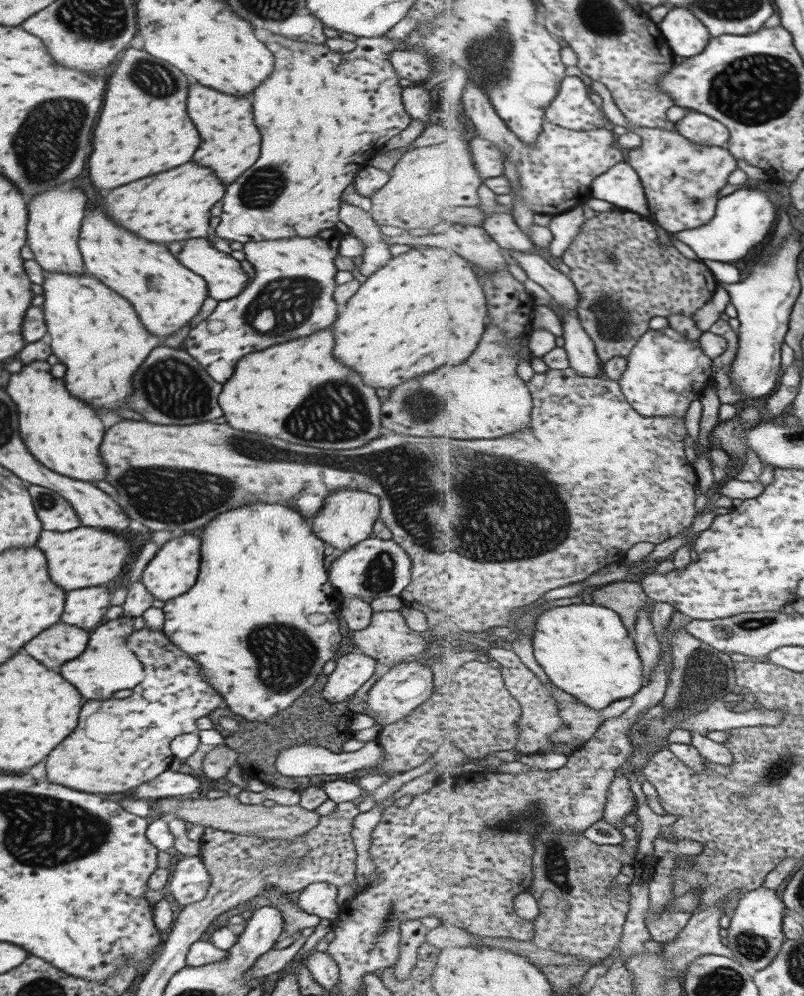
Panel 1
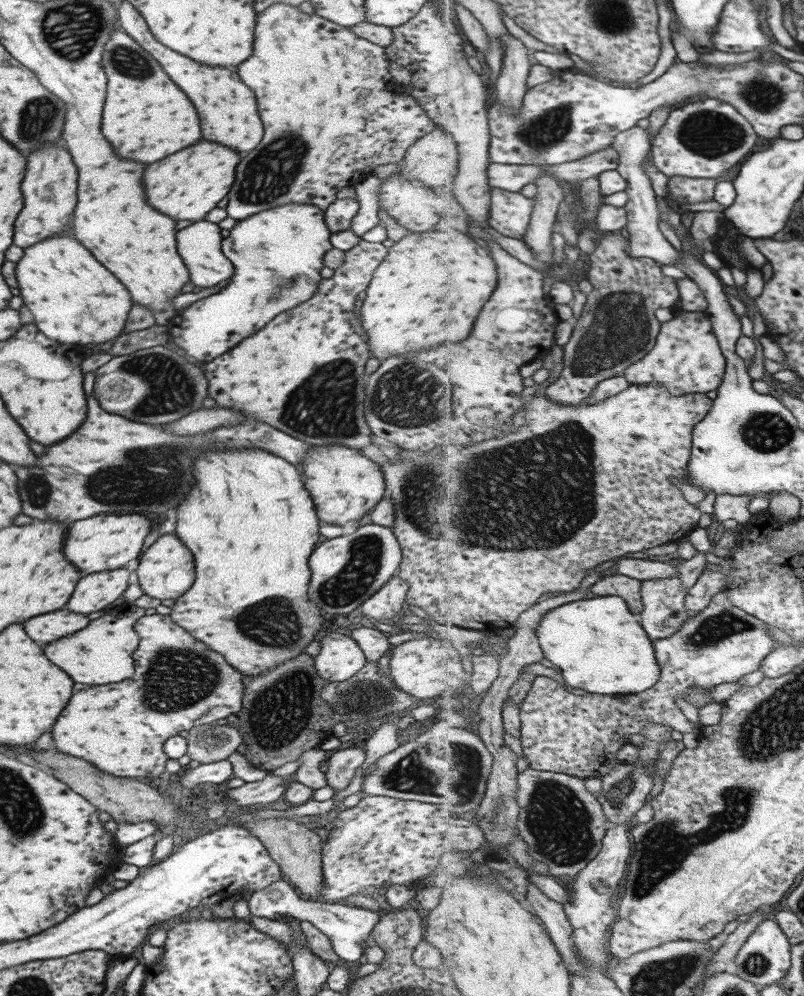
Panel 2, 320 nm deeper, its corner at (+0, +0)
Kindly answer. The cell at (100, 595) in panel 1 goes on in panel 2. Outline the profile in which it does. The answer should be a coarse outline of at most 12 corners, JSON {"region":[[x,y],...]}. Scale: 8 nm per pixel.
{"region":[[123,567],[83,576],[65,604],[105,610],[127,588]]}

